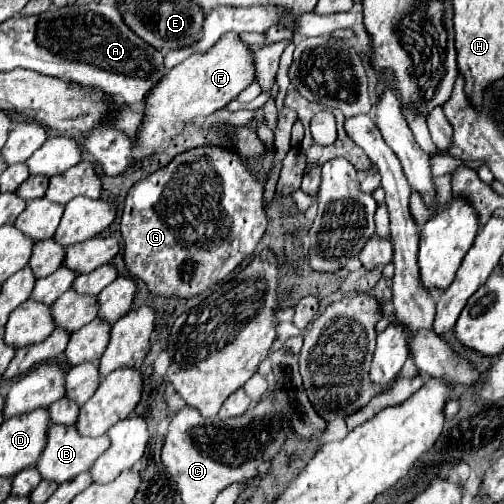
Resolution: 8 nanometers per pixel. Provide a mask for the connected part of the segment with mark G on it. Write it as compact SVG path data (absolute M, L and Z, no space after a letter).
M202 146L178 154L154 174L138 180L126 196L120 232L124 240L124 266L128 274L142 280L152 294L162 298L188 300L206 292L232 274L246 258L250 258L262 240L266 230L262 192L264 186L246 168L238 152L222 146Z

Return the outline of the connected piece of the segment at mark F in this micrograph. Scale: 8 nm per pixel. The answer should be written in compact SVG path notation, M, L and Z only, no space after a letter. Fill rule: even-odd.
M228 32L210 48L206 54L194 54L182 64L168 70L162 80L148 92L144 100L144 118L136 136L132 138L132 154L136 162L150 158L166 140L180 134L178 124L190 124L194 120L206 118L208 114L224 108L234 100L248 84L254 82L252 54L246 44L238 40L238 34Z

